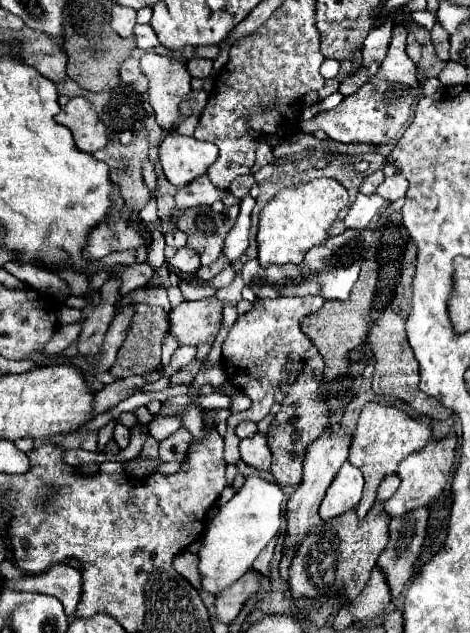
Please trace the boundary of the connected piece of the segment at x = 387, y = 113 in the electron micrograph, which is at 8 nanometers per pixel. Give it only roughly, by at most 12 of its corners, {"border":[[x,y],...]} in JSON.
{"border":[[396,24],[358,92],[300,124],[344,144],[386,144],[414,116],[420,82]]}

